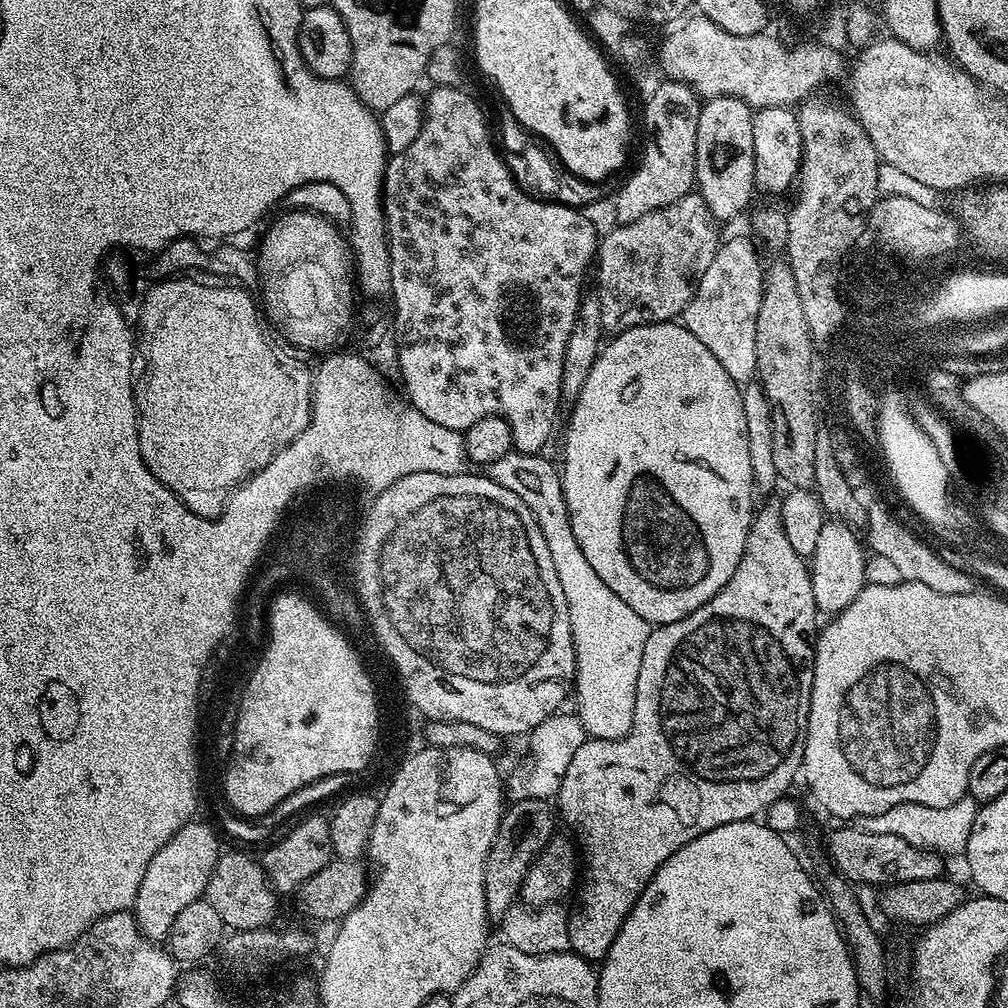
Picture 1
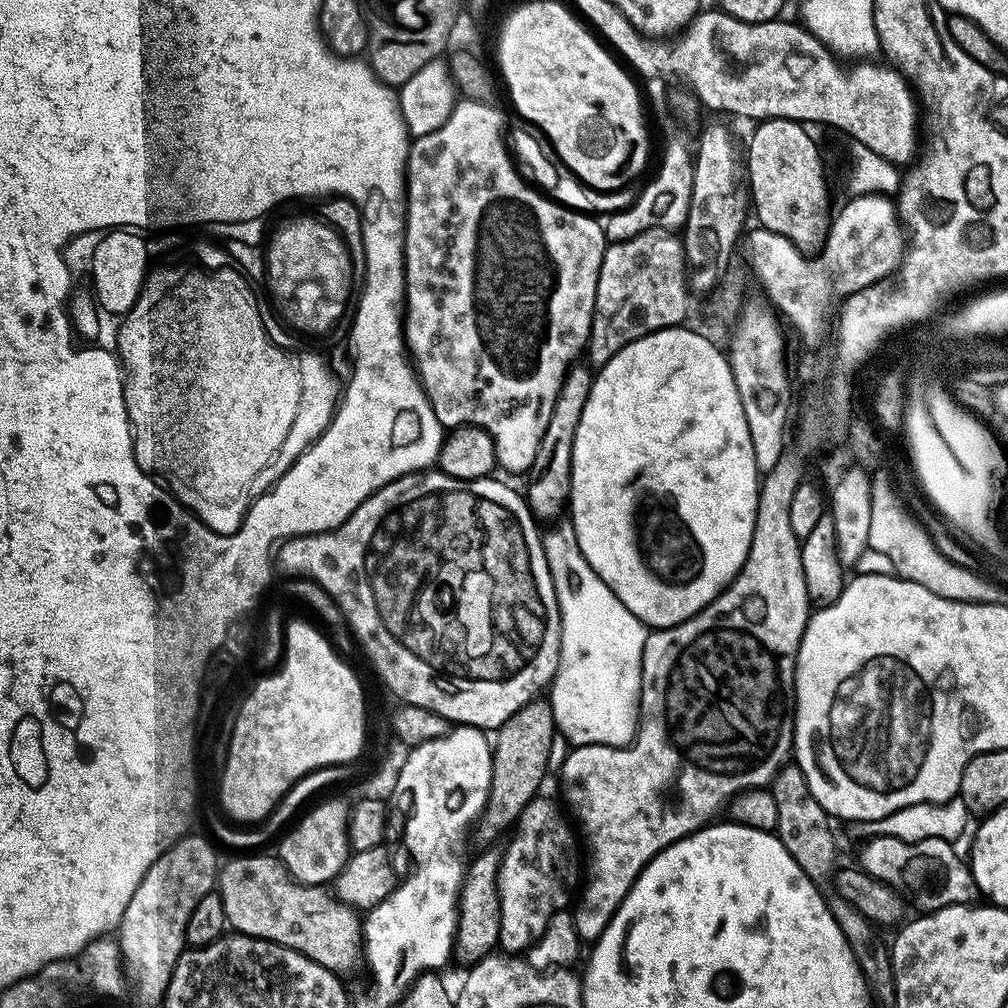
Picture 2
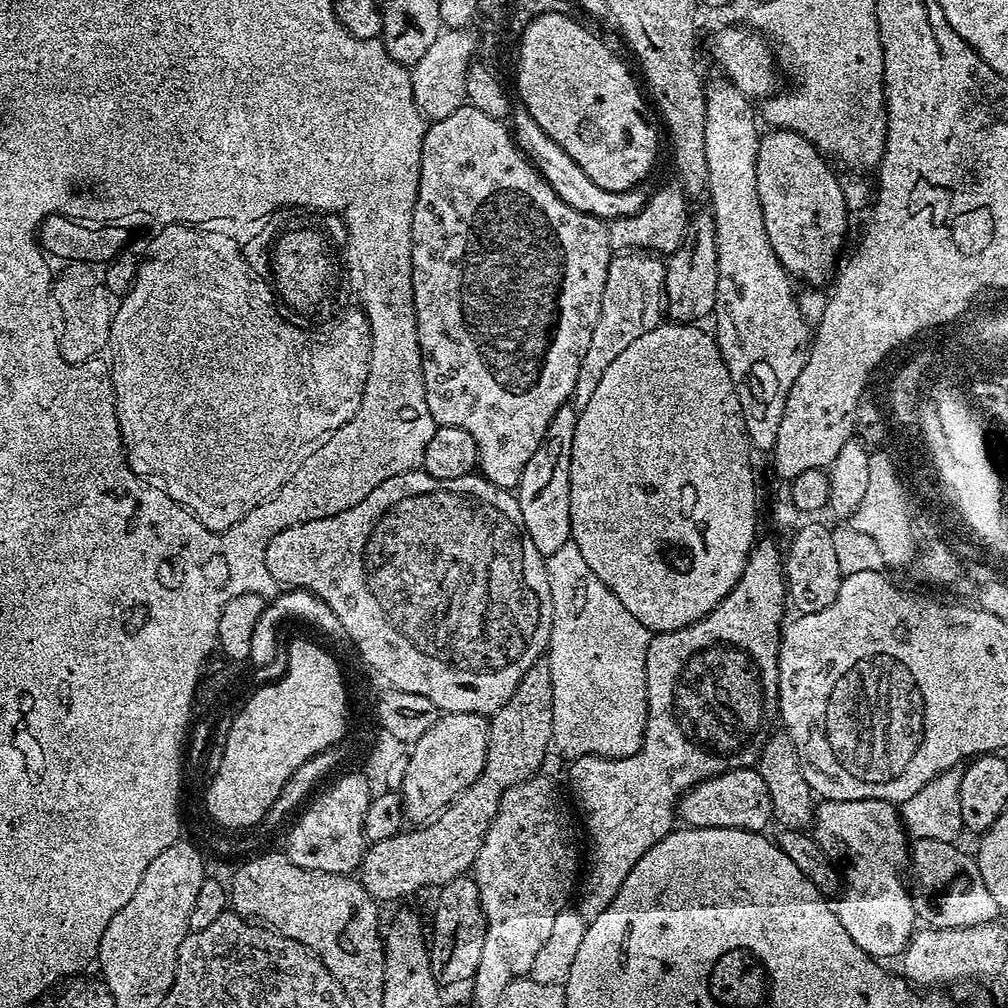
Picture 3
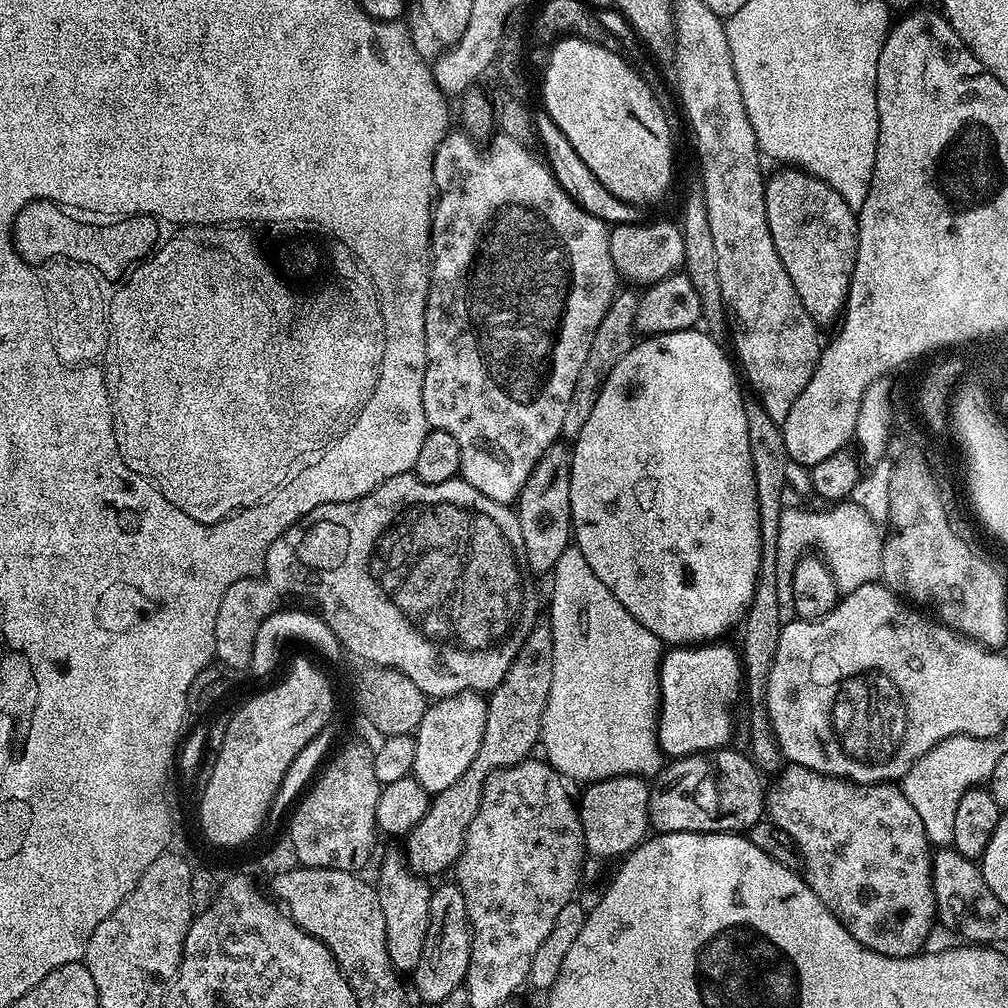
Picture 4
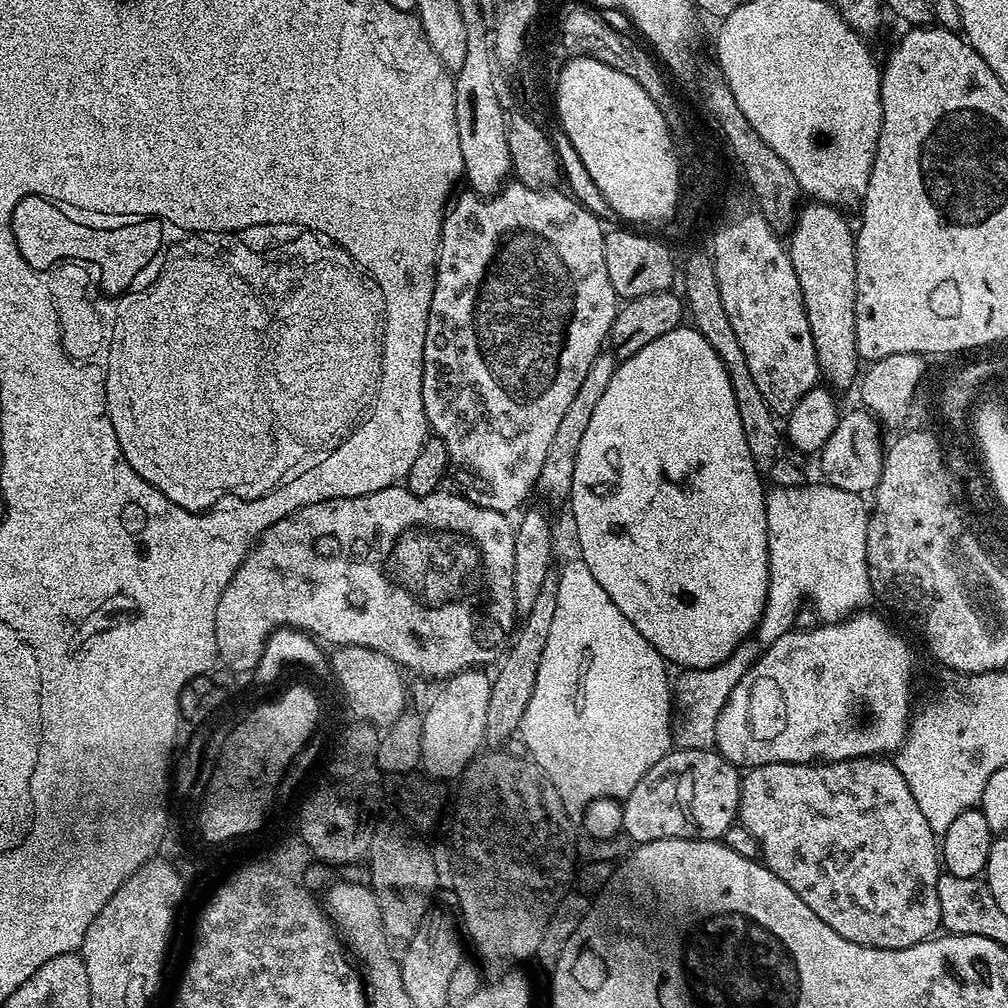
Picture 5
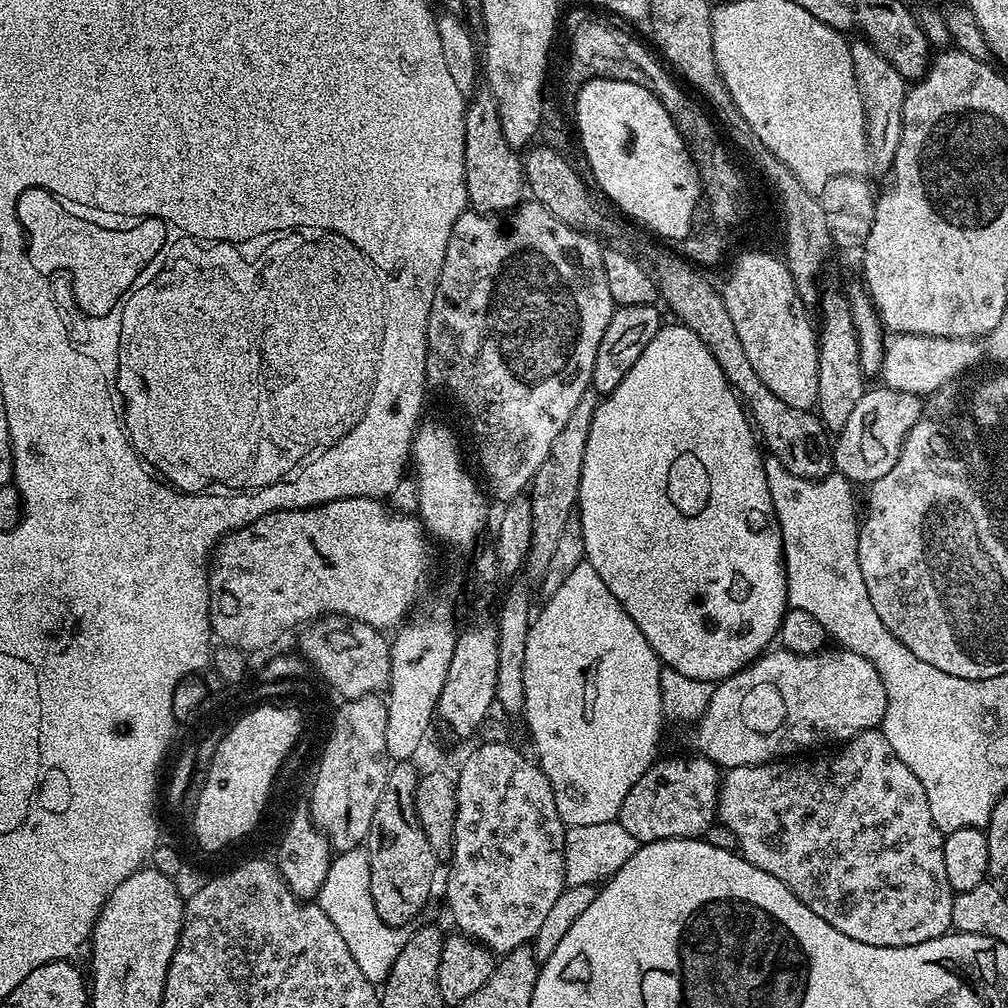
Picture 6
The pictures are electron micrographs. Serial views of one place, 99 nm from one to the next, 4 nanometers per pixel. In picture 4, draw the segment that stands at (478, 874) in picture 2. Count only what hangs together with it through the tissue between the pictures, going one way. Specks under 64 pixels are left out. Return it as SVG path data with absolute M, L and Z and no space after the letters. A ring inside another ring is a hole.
M454 882L436 886L431 894L430 918L426 942L422 946L422 958L410 973L410 980L416 983L417 994L432 1006L439 1006L442 998L450 998L450 994L463 985L470 966L471 949L472 927L460 888Z

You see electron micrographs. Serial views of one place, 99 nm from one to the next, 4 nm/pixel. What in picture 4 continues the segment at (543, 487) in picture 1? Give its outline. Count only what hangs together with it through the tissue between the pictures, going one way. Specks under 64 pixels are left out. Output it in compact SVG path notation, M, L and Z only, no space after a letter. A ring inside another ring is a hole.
M569 546L558 558L555 568L550 573L552 579L552 617L550 623L552 626L552 637L554 638L554 682L550 682L550 698L546 702L546 710L542 714L542 726L540 727L540 744L542 745L543 755L547 763L551 764L561 776L569 781L581 780L581 785L587 786L594 780L605 780L615 776L639 776L641 778L652 778L661 771L662 753L660 743L658 742L658 730L656 721L660 718L660 658L662 655L662 641L642 622L637 620L628 613L626 606L614 598L607 586L590 570L590 562L582 558L582 550L575 546Z

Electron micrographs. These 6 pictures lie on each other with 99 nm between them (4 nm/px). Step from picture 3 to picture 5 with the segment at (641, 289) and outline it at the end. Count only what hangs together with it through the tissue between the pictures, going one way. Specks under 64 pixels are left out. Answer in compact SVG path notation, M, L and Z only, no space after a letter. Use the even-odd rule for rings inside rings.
M601 351L596 357L590 370L586 370L586 378L582 378L582 386L578 386L578 394L574 394L566 415L562 417L562 422L558 426L558 431L554 433L554 438L550 442L550 451L546 453L546 462L542 462L542 470L536 479L535 491L541 492L544 496L549 496L552 500L567 501L572 494L572 483L574 482L574 461L578 458L578 446L582 442L582 434L590 423L590 417L594 415L594 409L598 407L598 402L602 399L602 393L606 391L606 386L610 386L610 378L614 378L618 360L611 351Z

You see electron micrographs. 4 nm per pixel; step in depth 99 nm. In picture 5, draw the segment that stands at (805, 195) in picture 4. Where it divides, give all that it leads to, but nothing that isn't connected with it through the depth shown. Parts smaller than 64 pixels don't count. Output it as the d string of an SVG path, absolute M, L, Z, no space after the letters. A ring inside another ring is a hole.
M808 202L808 204L799 209L795 215L795 223L792 225L790 235L786 240L788 249L788 257L794 266L794 274L798 274L798 286L802 290L802 298L804 299L804 309L806 310L806 322L810 322L810 338L814 338L814 354L816 361L820 367L820 376L823 383L829 389L837 390L836 388L848 388L857 383L858 377L862 372L862 361L858 354L858 342L856 341L856 237L854 235L853 225L848 225L848 220L839 212L841 209L832 202Z

